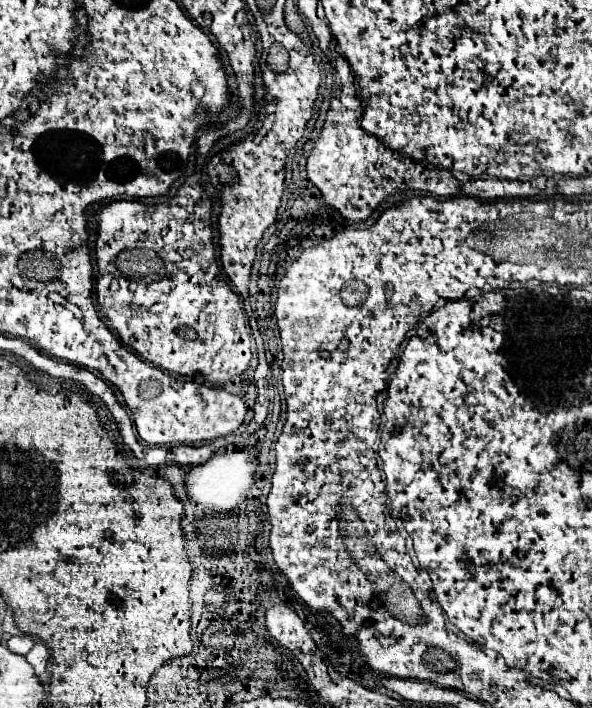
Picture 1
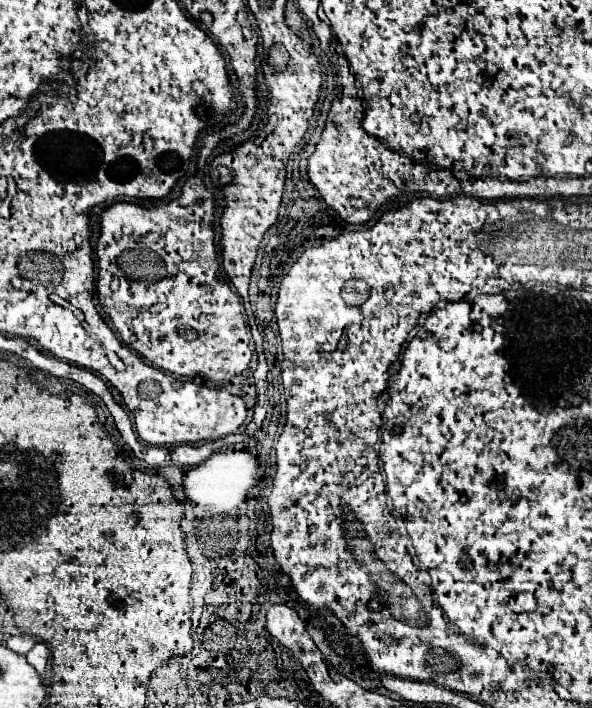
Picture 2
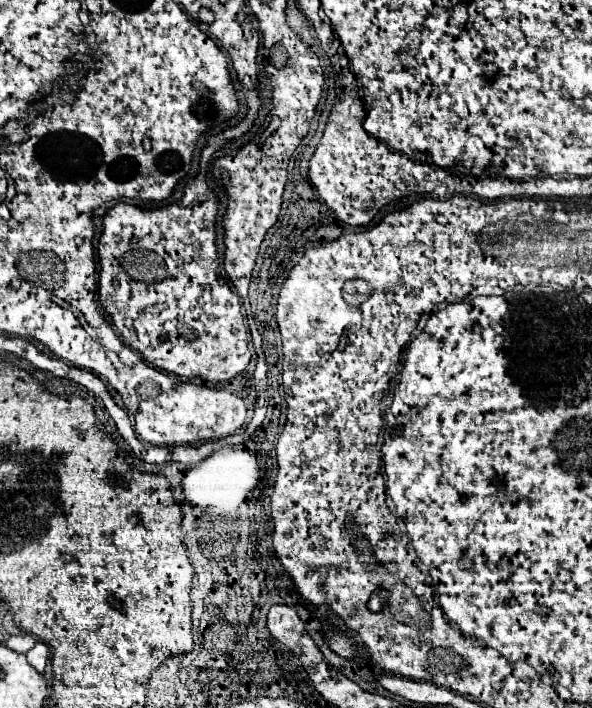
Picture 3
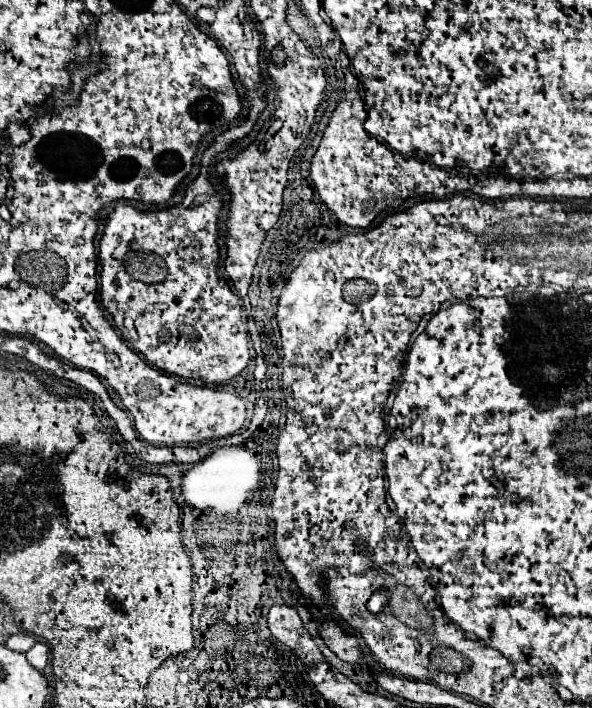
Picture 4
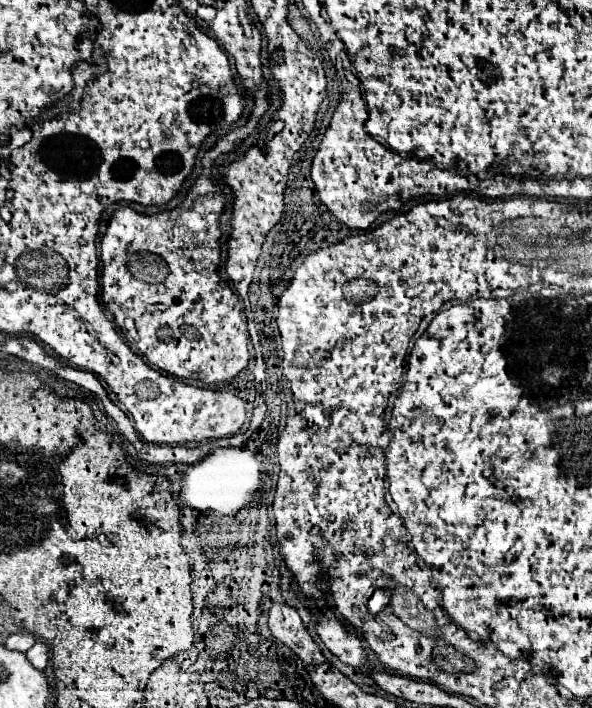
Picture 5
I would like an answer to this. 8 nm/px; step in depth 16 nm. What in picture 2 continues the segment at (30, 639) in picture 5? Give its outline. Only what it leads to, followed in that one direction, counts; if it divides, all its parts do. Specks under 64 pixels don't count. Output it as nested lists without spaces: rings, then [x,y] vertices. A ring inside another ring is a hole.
[[[28,634],[12,636],[12,638],[8,638],[8,642],[6,642],[6,646],[8,646],[12,652],[16,652],[16,654],[26,654],[34,644],[36,644],[36,640],[34,640],[32,636],[28,636]]]

